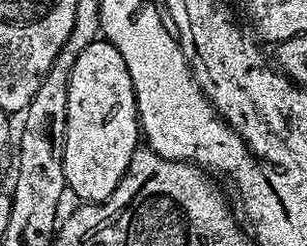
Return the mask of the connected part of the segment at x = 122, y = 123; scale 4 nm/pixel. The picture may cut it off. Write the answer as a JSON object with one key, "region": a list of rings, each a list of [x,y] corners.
{"region":[[[96,39],[77,55],[77,63],[73,63],[73,75],[69,79],[69,115],[67,116],[67,134],[65,135],[65,179],[67,188],[76,193],[83,203],[98,203],[109,199],[121,183],[125,171],[129,167],[129,159],[133,159],[136,149],[141,145],[141,130],[139,127],[139,108],[135,102],[135,84],[129,75],[129,67],[106,39]]]}

